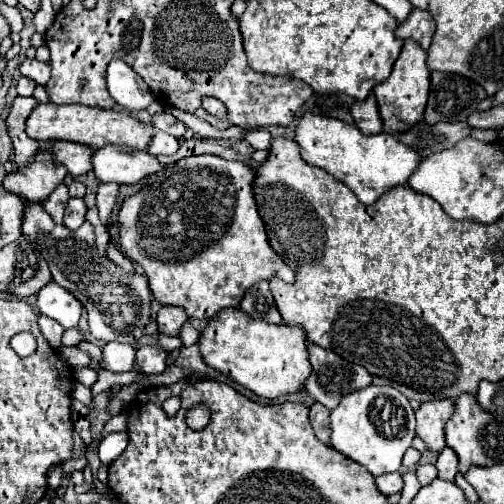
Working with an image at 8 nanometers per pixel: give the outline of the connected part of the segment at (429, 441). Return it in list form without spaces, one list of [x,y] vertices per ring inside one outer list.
[[[448,398],[436,402],[424,402],[416,410],[416,434],[434,454],[442,452],[442,448],[446,446],[444,424],[450,420],[452,412],[454,412],[454,402]]]

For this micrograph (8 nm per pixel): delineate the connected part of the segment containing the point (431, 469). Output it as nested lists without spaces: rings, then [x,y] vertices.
[[[418,464],[416,466],[416,476],[418,476],[420,484],[426,486],[426,484],[430,484],[438,476],[438,470],[436,470],[434,464]]]

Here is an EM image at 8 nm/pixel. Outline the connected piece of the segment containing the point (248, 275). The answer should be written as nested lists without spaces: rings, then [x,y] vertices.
[[[210,154],[188,156],[166,168],[154,184],[148,184],[138,194],[124,200],[118,212],[120,250],[126,258],[144,268],[152,296],[160,304],[180,306],[190,318],[208,320],[222,308],[236,308],[246,290],[260,280],[278,276],[284,282],[294,282],[294,272],[268,242],[268,234],[252,194],[254,176],[254,168],[244,162],[228,162]]]

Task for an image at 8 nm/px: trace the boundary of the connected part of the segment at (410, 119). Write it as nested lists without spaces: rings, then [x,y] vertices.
[[[406,40],[404,48],[392,68],[392,74],[388,76],[388,80],[380,82],[374,88],[384,132],[392,134],[392,136],[400,136],[400,134],[404,134],[404,130],[418,124],[424,118],[428,92],[430,92],[430,72],[426,66],[426,52],[418,44],[414,44],[414,40]]]

